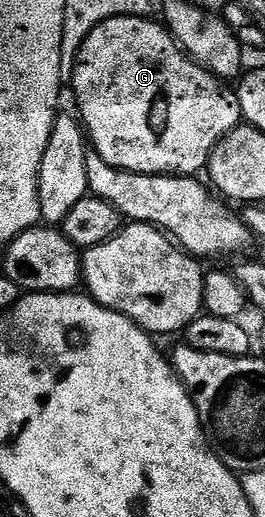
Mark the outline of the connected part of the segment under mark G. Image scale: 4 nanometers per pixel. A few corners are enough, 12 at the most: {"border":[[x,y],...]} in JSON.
{"border":[[160,22],[83,41],[73,95],[104,166],[196,176],[242,122]]}

